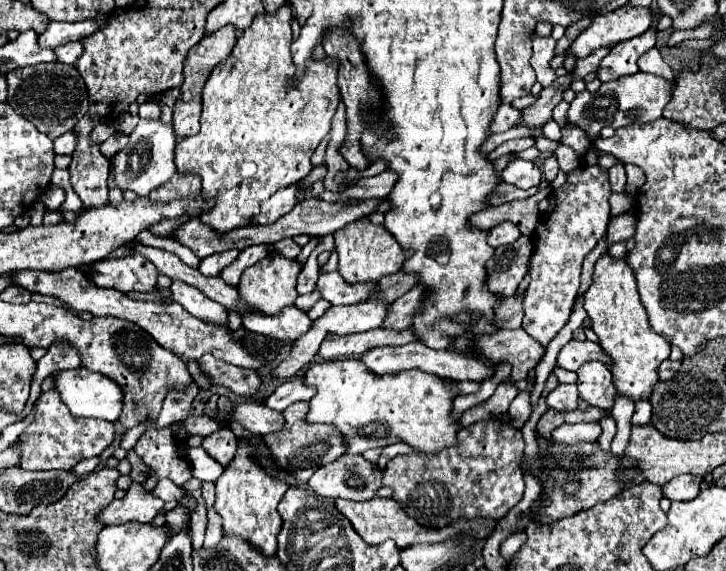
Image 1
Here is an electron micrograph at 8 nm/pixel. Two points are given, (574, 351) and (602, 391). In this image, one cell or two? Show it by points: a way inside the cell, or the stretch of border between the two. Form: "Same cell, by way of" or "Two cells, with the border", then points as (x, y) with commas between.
Two cells, with the border (576, 372), (584, 363), (593, 360), (601, 361), (604, 365), (607, 365), (609, 368), (611, 368)

